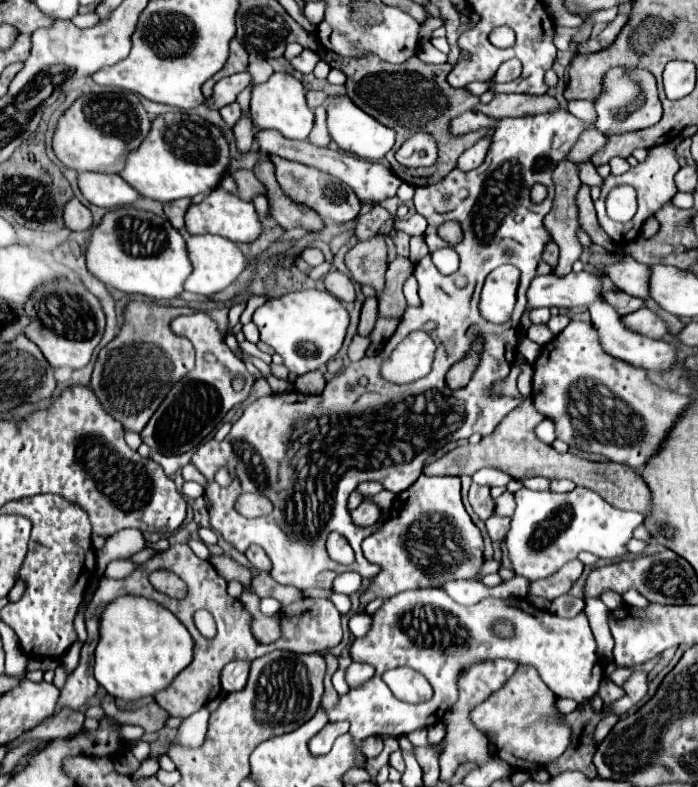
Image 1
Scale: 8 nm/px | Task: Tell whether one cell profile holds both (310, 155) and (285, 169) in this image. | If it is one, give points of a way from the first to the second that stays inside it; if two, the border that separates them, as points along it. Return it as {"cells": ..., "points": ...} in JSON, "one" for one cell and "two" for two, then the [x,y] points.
{"cells":"two","points":[[294,162],[317,168],[322,172],[339,178],[352,188],[360,204]]}

